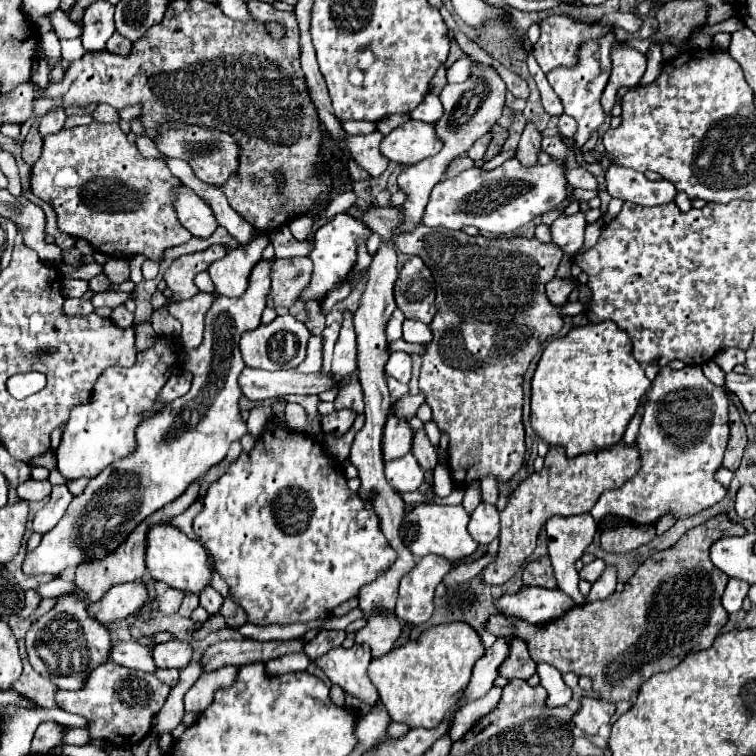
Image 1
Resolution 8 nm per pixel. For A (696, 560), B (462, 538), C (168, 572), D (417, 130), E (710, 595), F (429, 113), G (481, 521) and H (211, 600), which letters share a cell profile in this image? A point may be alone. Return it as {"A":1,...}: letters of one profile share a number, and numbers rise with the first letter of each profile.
{"A":1,"B":2,"C":3,"D":4,"E":1,"F":5,"G":6,"H":7}

